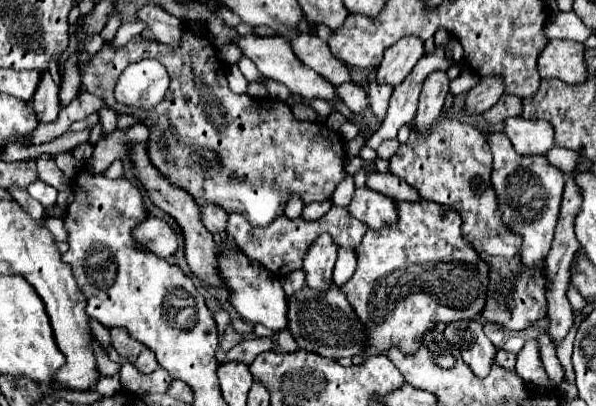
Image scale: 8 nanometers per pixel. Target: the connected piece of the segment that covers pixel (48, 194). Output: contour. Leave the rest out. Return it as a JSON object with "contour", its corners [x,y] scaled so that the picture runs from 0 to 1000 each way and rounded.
{"contour":[[[57,446],[57,451],[47,461],[47,475],[50,475],[50,485],[64,490],[74,510],[87,510],[87,505],[94,500],[94,480],[97,480],[97,470],[94,470],[91,461],[77,456],[74,446]]]}

